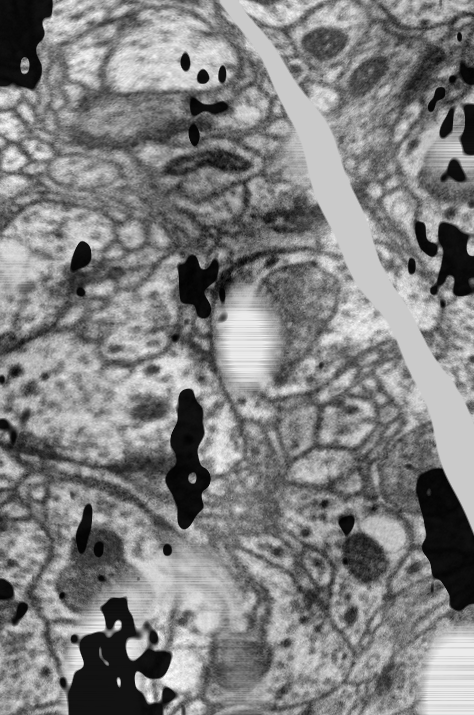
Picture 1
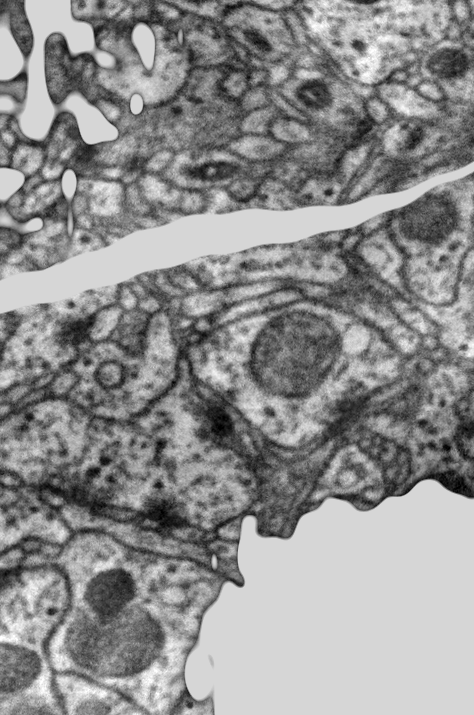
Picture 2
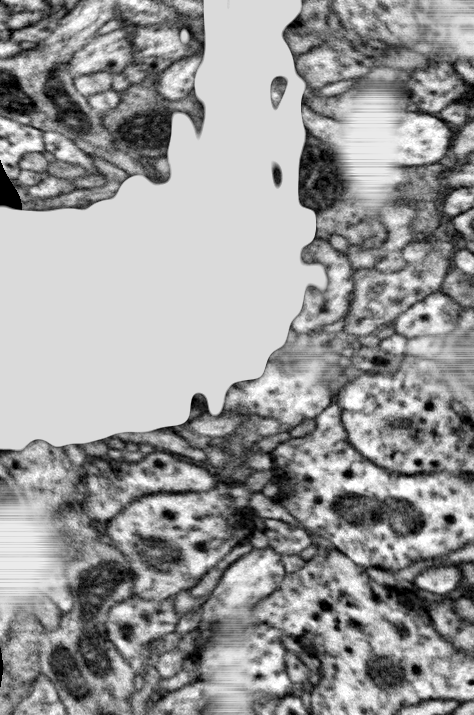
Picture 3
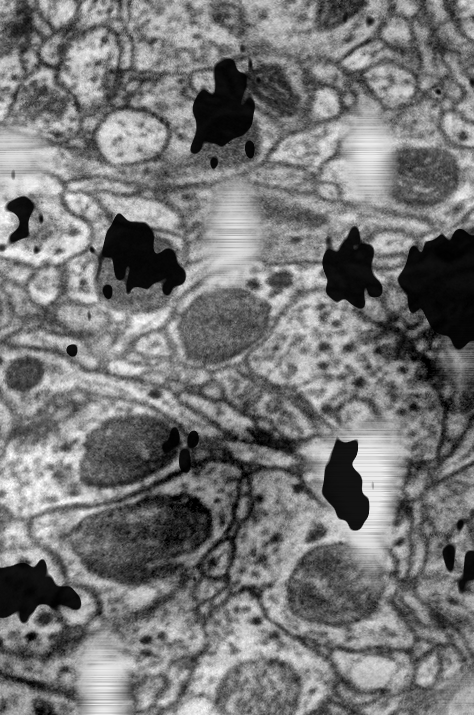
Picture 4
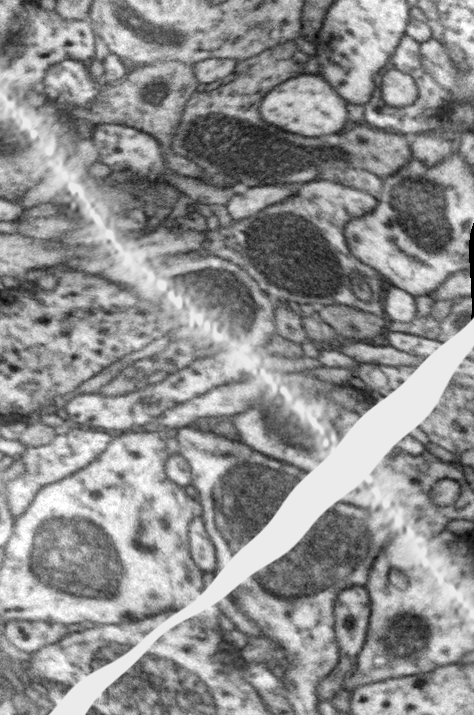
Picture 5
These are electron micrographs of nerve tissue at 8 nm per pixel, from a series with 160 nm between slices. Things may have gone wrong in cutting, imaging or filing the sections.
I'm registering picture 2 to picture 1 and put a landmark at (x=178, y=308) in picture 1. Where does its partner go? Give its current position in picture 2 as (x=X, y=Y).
(x=167, y=353)

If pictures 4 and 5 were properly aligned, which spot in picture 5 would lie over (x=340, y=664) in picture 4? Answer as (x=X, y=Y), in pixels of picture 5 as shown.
(x=59, y=634)

